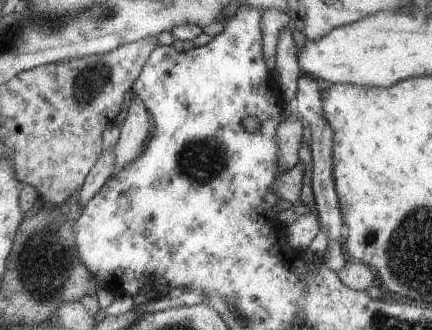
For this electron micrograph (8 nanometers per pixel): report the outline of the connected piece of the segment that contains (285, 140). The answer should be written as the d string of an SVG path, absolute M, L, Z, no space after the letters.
M295 112L288 116L276 128L276 144L278 144L278 164L280 170L287 172L299 163L299 149L304 134L304 123Z

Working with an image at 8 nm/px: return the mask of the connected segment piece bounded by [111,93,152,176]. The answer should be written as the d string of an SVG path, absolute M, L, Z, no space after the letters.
M131 94L132 104L129 106L128 116L120 125L120 138L115 147L116 160L114 160L114 172L116 176L128 162L134 162L144 151L146 140L150 136L150 115L144 102L138 94Z

